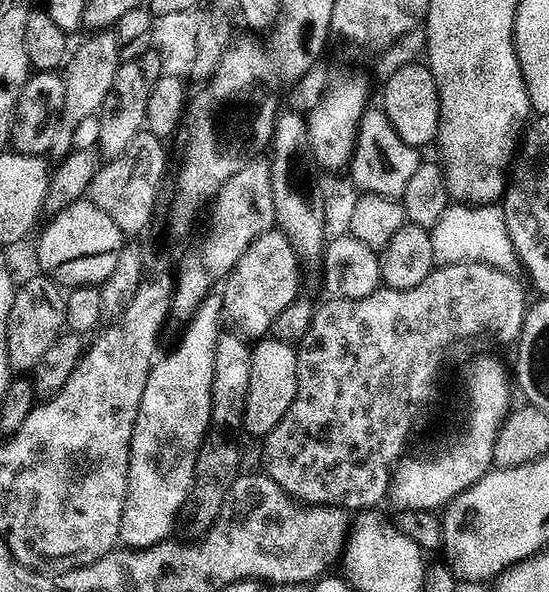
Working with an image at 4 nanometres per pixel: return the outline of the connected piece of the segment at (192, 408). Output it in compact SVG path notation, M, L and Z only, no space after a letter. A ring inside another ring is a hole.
M215 297L207 299L191 323L182 328L183 340L176 345L175 351L169 352L167 356L164 354L151 369L131 442L129 489L119 534L119 542L124 548L148 551L151 547L163 545L174 533L175 522L180 522L183 508L190 499L197 473L197 461L212 430L210 427L213 427L214 366L217 362L217 345L221 334L219 315L221 317L220 300Z

